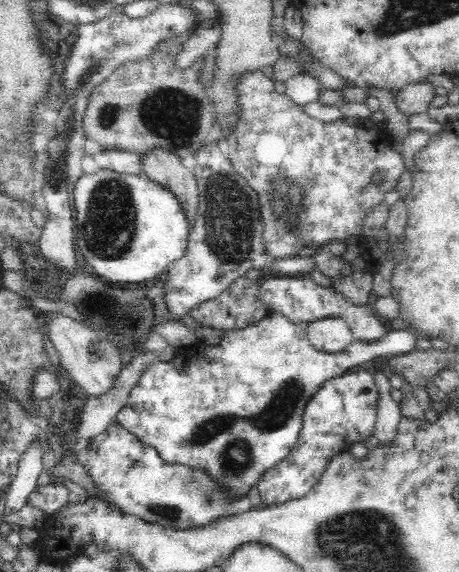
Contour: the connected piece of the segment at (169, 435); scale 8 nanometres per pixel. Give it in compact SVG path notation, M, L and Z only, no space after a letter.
M272 312L255 325L245 327L241 330L227 331L215 335L216 344L209 346L206 341L198 341L193 343L187 350L187 359L183 359L181 367L177 365L177 359L173 361L158 362L150 366L144 375L139 379L136 387L132 389L128 403L123 405L123 409L118 411L116 421L119 422L127 431L131 432L135 437L139 438L145 445L154 447L154 450L159 453L160 459L163 459L165 464L169 463L171 466L187 466L195 471L205 471L213 481L217 482L223 492L227 492L235 501L239 501L246 497L248 491L256 485L261 479L262 473L271 470L279 461L286 459L287 455L294 449L296 441L298 440L299 432L302 428L302 417L307 402L312 399L312 396L333 376L339 376L345 371L351 371L351 368L360 367L364 363L370 363L374 359L381 357L392 357L402 354L410 353L415 350L416 337L406 330L389 331L385 337L377 339L375 343L363 342L355 340L344 351L339 353L325 353L317 351L312 347L312 344L307 338L307 333L299 327L298 324L292 323L287 317L280 315L280 313Z

